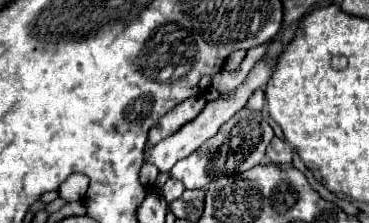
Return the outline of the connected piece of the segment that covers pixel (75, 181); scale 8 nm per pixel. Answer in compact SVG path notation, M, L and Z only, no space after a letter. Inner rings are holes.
M74 173L58 188L58 192L60 192L60 196L66 198L68 202L82 200L82 198L86 196L89 182L89 178L86 175Z

